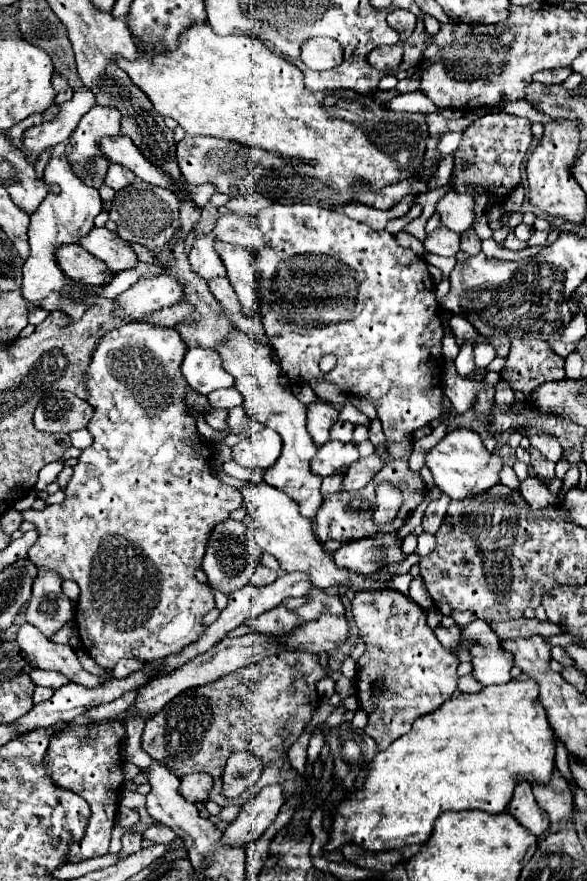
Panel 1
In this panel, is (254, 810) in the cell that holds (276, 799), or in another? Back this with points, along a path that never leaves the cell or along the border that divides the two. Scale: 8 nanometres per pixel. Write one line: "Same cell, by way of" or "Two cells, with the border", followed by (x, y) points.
Same cell, by way of (267, 808)

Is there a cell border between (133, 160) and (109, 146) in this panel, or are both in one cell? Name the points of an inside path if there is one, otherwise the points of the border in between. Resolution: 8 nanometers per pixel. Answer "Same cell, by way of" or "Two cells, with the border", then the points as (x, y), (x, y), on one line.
Same cell, by way of (123, 147)

